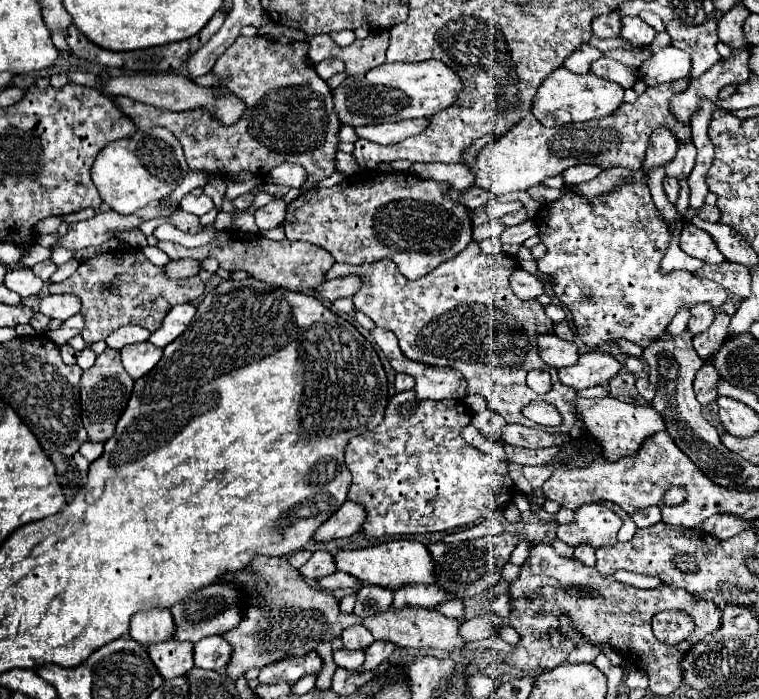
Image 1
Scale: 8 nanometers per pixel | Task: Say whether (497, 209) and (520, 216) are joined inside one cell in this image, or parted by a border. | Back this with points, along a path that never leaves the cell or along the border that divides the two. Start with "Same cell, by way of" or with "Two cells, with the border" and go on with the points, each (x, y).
Two cells, with the border (501, 219), (505, 214), (520, 210), (521, 208), (525, 207)

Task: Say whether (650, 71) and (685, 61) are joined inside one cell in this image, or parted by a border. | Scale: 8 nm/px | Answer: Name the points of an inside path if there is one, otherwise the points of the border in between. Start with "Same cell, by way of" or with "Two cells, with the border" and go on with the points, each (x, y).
Same cell, by way of (668, 65)

